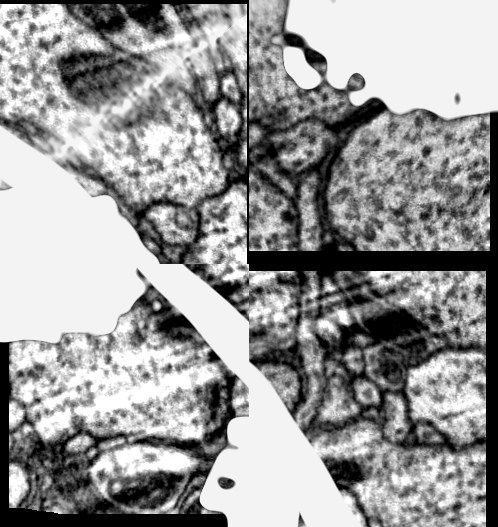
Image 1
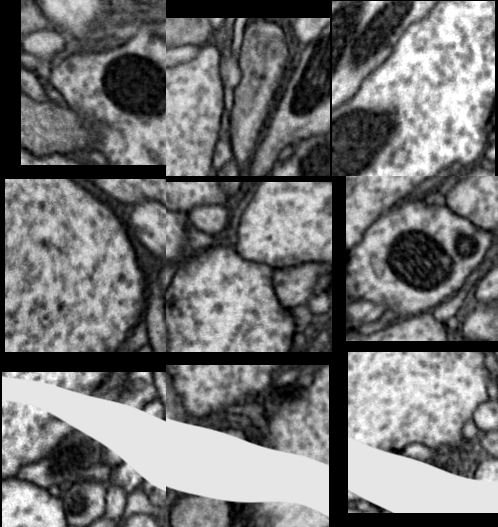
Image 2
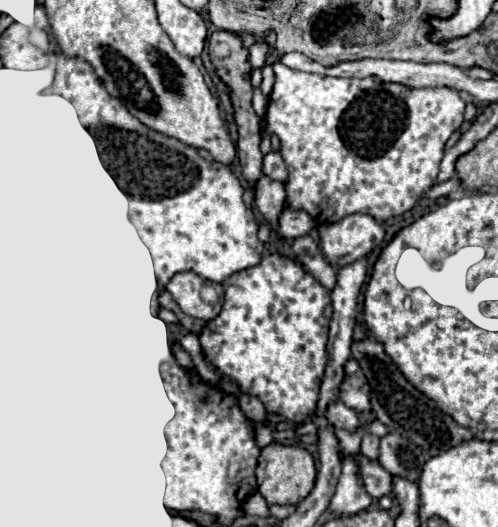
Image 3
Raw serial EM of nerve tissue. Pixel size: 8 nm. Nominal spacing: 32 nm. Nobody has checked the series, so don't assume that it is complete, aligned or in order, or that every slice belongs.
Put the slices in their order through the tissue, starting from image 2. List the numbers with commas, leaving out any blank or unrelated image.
2, 1, 3

